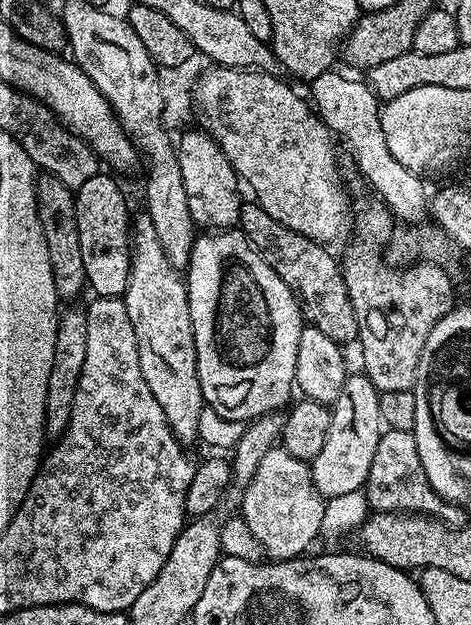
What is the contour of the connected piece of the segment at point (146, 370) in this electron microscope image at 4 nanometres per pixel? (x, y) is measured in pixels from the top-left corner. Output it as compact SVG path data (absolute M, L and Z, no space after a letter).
M139 214L133 220L133 243L131 246L131 273L127 290L121 299L129 310L129 318L133 322L133 330L137 334L137 354L141 358L141 374L145 374L145 383L153 390L153 398L161 410L165 410L165 418L179 439L180 444L191 446L198 441L199 423L205 407L201 394L201 382L197 376L197 350L193 342L193 322L189 318L189 298L187 285L180 269L169 262L165 250L153 230L153 222L145 214Z

